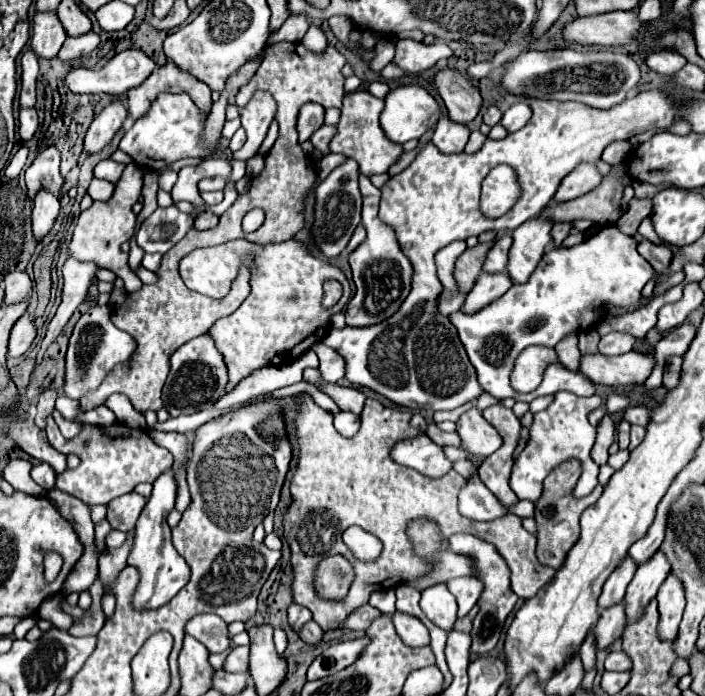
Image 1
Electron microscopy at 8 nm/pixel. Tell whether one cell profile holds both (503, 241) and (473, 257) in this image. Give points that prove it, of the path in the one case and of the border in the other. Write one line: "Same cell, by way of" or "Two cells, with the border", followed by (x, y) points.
Two cells, with the border (482, 272), (483, 265), (487, 260), (487, 255), (489, 254), (489, 251), (493, 248), (493, 245), (496, 243), (496, 239)

